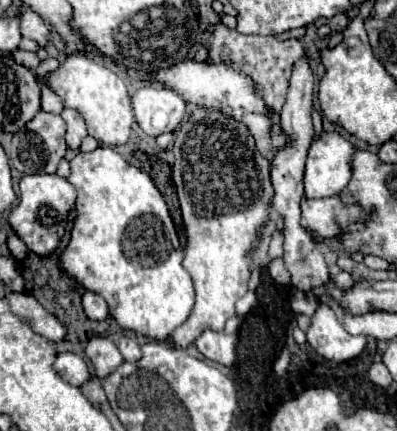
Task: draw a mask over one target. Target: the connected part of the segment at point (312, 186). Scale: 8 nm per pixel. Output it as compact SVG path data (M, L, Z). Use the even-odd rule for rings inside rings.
M322 132L312 140L306 160L304 172L304 196L306 198L328 198L342 192L342 188L352 178L352 158L354 158L354 144L344 138L340 132Z

